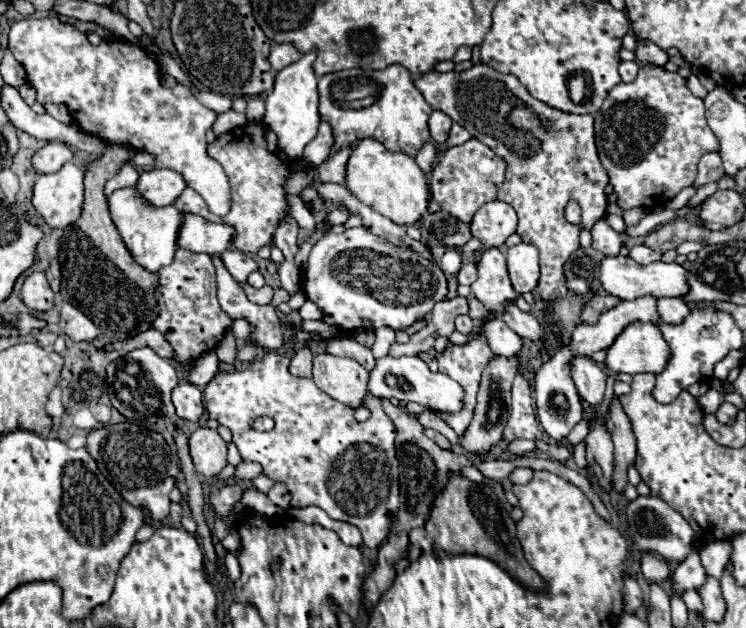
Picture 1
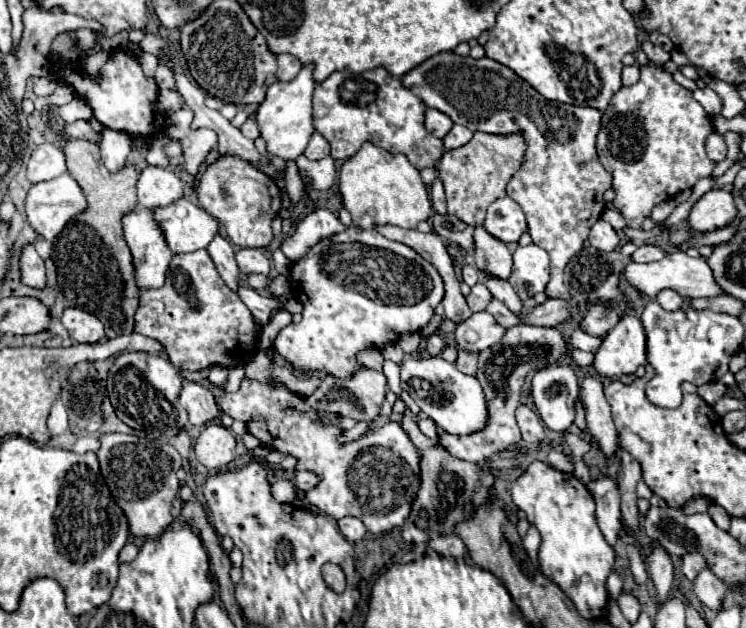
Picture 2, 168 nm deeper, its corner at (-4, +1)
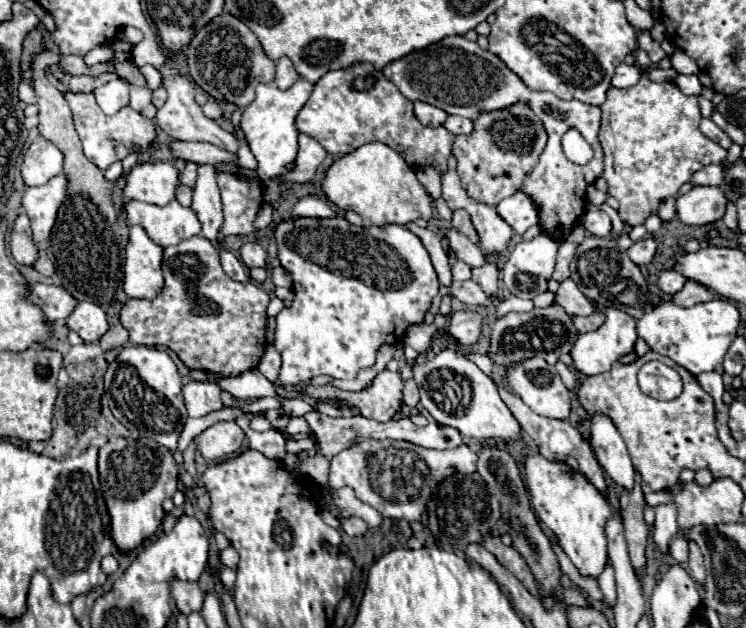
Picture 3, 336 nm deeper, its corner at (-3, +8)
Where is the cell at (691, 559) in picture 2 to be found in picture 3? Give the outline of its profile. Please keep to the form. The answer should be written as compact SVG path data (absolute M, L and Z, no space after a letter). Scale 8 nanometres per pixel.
M675 536L669 544L669 556L673 556L679 564L685 564L687 562L687 556L689 556L689 546L687 546L687 538L685 536Z

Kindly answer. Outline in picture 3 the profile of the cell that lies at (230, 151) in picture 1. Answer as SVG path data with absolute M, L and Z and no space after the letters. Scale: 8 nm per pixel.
M219 174L217 176L221 198L223 198L223 228L219 236L245 236L255 232L253 220L261 206L261 182L259 180L243 180L235 174Z

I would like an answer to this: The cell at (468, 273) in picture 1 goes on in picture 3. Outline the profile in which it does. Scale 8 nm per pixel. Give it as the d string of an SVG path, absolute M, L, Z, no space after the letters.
M457 260L451 266L451 274L453 274L453 280L469 280L471 278L471 268L467 264L463 264L461 260Z

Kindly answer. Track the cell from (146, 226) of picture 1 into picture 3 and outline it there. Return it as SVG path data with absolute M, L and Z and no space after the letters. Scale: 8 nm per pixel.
M131 226L129 230L129 242L125 246L127 256L123 266L123 290L127 298L153 300L163 290L163 248L147 236L143 226Z

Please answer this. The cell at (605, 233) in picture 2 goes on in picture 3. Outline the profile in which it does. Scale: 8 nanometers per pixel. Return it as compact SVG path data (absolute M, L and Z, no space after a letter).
M603 210L597 212L587 212L585 214L585 222L583 222L585 230L589 230L593 236L609 236L611 232L611 220Z

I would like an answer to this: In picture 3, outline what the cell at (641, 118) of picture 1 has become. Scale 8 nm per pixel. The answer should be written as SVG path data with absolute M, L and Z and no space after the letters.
M647 76L627 88L609 88L607 100L603 102L603 130L599 132L599 140L603 138L603 148L607 152L607 162L603 168L603 178L607 180L607 194L617 198L619 202L619 216L629 226L643 224L651 214L657 214L659 204L669 198L677 196L679 188L691 180L691 176L707 164L723 164L727 158L727 150L703 136L699 130L699 104L695 96L685 96L677 84L673 82L651 82Z

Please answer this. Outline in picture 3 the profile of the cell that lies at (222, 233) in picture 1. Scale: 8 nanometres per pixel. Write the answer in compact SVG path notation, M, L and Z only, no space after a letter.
M127 200L123 204L123 210L127 216L127 224L141 224L147 236L151 236L151 240L155 240L155 244L159 244L161 248L169 244L179 244L201 232L201 224L195 212L181 206L177 200L171 200L165 206Z

